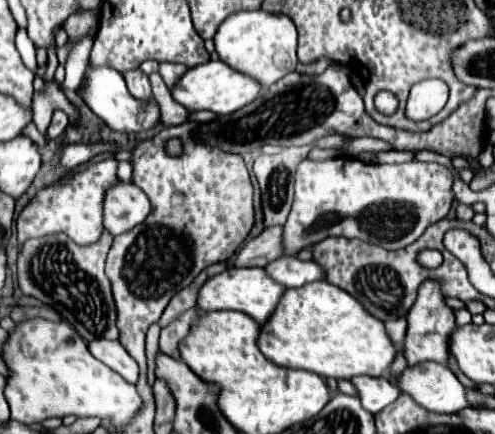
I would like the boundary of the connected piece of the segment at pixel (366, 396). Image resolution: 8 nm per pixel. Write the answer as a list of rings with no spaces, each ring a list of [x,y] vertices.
[[[359,376],[351,380],[359,392],[359,400],[365,410],[371,414],[381,412],[385,406],[393,404],[399,396],[399,390],[389,384],[387,378],[371,378],[371,376]]]

